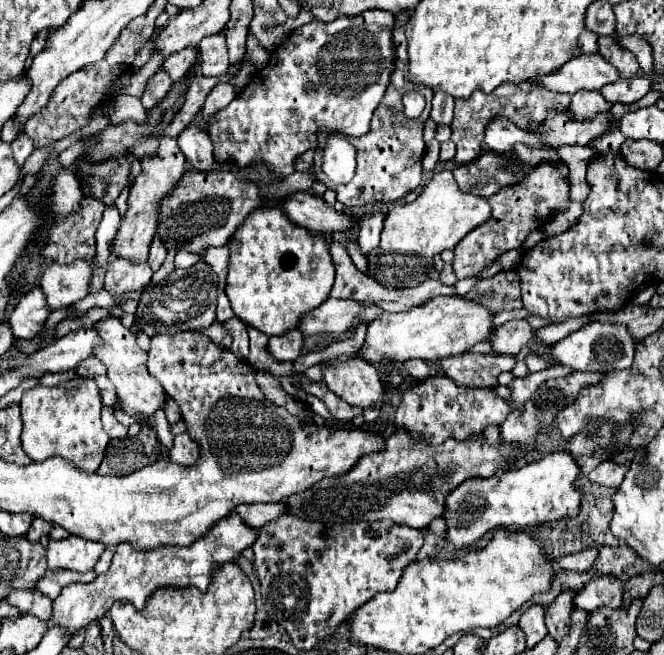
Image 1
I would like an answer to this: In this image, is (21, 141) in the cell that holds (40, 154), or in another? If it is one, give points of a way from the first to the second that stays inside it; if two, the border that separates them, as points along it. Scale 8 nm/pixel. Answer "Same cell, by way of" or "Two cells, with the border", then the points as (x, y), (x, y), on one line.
Two cells, with the border (21, 167), (24, 165), (26, 159), (34, 152), (35, 148)

